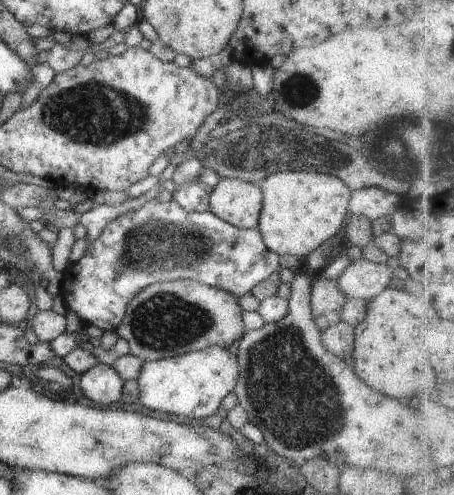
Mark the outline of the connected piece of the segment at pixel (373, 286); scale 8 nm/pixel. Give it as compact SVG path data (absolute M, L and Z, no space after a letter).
M364 258L351 262L337 278L340 292L348 299L369 301L381 290L392 286L399 273L385 265L384 261L370 262Z

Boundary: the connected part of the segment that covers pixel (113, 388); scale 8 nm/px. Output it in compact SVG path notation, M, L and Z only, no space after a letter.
M101 362L91 366L81 374L81 390L84 396L96 404L112 404L122 396L125 380L114 370L114 367Z

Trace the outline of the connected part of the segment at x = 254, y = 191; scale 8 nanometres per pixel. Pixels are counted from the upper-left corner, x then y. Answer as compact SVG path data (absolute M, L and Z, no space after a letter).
M221 178L212 189L209 210L241 229L256 229L262 208L261 188L253 182Z

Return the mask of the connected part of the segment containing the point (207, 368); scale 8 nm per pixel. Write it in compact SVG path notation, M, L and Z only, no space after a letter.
M218 345L157 361L144 361L137 378L140 391L138 403L158 412L206 418L220 408L222 399L233 391L238 377L237 356Z

